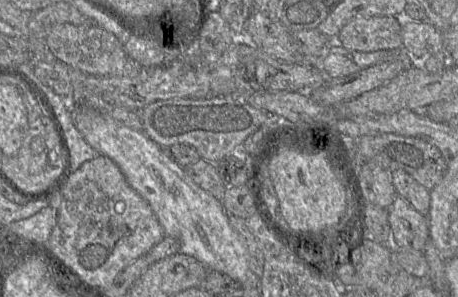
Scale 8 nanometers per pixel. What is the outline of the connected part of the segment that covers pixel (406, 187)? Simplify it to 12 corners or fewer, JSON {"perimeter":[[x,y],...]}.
{"perimeter":[[402,169],[391,172],[397,195],[428,216],[430,191]]}

